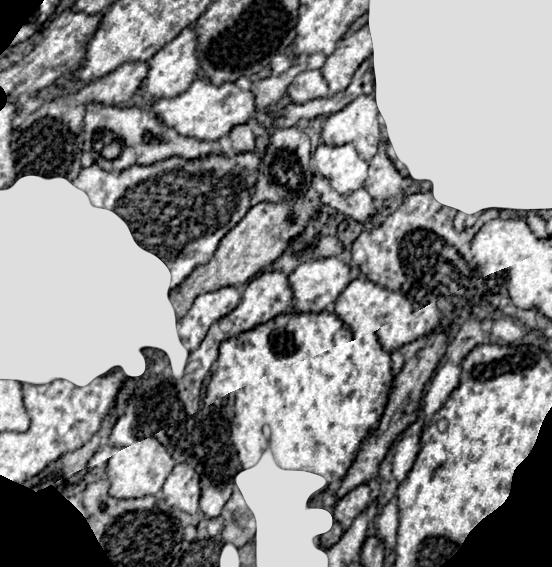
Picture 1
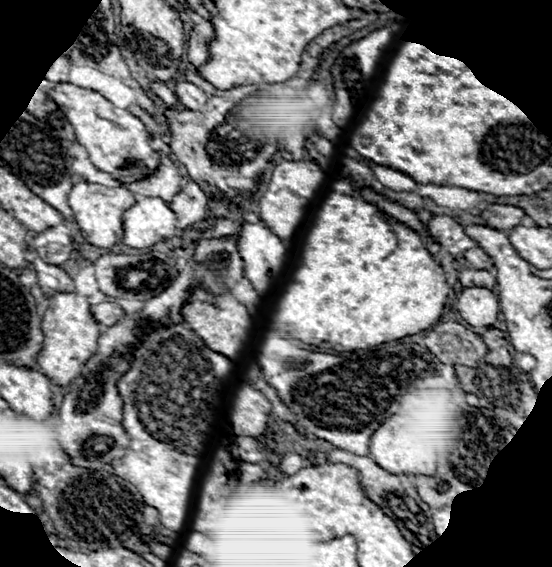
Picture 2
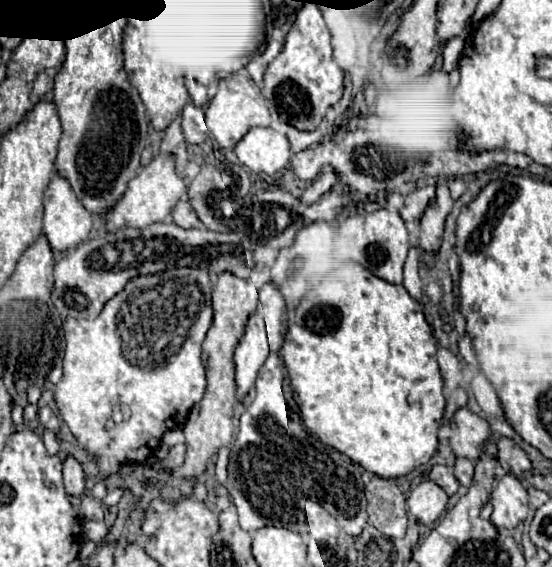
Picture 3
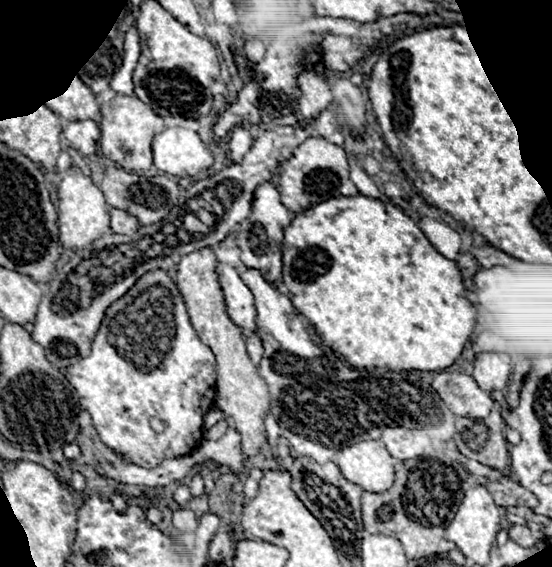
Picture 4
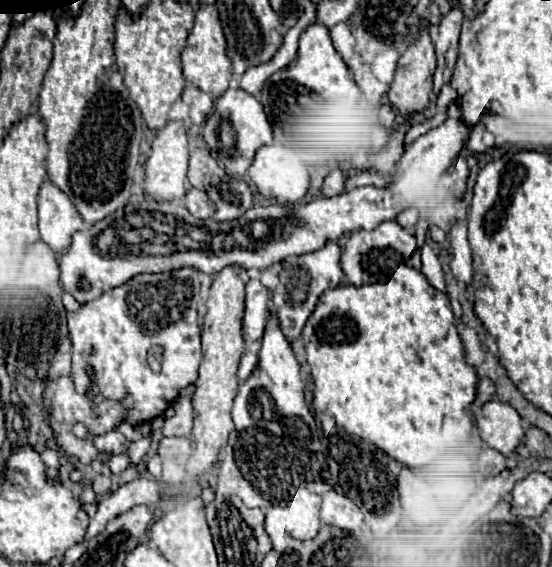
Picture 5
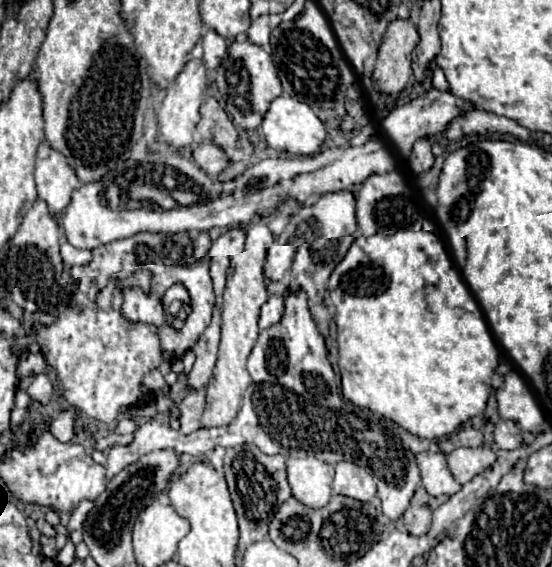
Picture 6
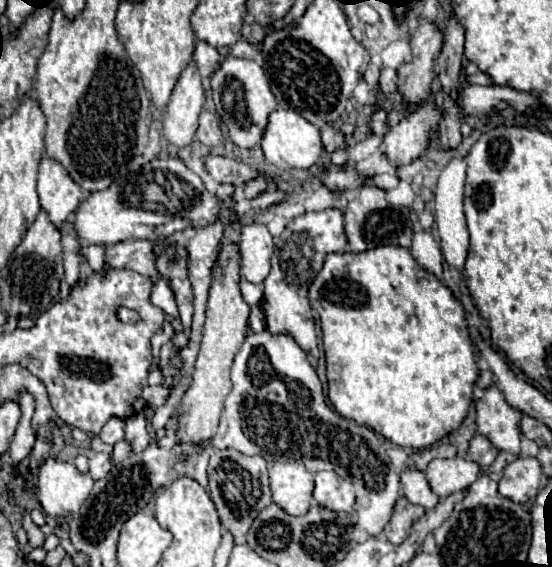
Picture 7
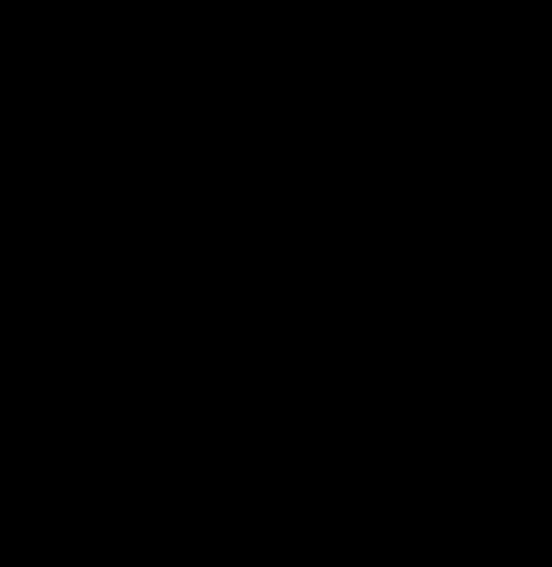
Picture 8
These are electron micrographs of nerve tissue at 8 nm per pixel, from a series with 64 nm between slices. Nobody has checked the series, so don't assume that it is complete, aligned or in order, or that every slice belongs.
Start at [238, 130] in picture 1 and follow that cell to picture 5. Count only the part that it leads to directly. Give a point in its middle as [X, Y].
[197, 202]

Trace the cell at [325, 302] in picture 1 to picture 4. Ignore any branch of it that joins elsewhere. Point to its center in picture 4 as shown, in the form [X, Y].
[262, 234]

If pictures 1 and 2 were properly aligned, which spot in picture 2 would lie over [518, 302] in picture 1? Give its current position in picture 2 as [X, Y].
[291, 75]

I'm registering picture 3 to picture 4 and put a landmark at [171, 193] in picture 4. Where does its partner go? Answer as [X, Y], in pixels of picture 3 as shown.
[240, 189]

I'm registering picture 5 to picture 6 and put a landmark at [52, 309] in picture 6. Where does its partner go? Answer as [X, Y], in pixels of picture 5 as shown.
[35, 360]

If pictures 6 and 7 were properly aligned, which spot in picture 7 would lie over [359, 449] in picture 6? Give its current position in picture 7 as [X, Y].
[339, 457]

